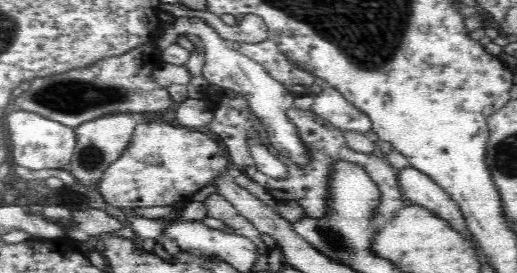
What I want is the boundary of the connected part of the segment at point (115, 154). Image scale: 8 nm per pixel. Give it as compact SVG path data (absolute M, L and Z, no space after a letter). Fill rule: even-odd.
M115 114L102 116L78 125L74 128L77 137L73 160L67 167L70 174L77 178L77 185L69 186L70 192L78 196L89 207L104 210L123 223L129 221L126 211L104 201L98 191L98 182L108 166L124 157L124 152L132 140L137 124L138 122L134 120L132 114Z

